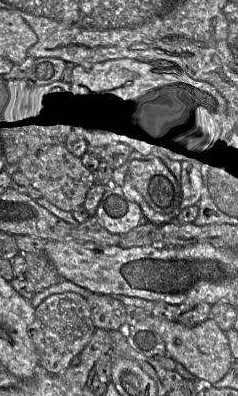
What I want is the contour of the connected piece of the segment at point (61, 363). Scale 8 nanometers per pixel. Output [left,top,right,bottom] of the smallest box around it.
[31,292,95,374]

